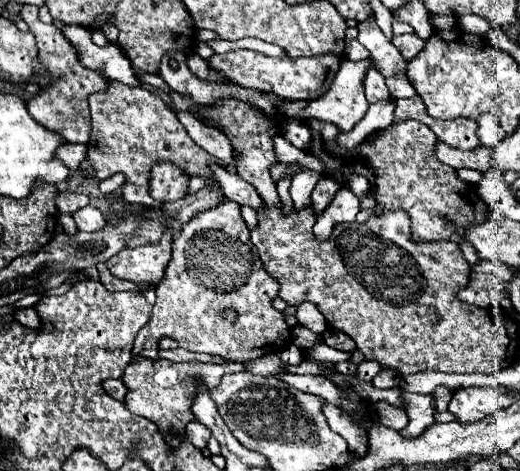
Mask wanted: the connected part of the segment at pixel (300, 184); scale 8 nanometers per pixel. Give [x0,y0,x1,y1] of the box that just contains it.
[290,169,320,209]

